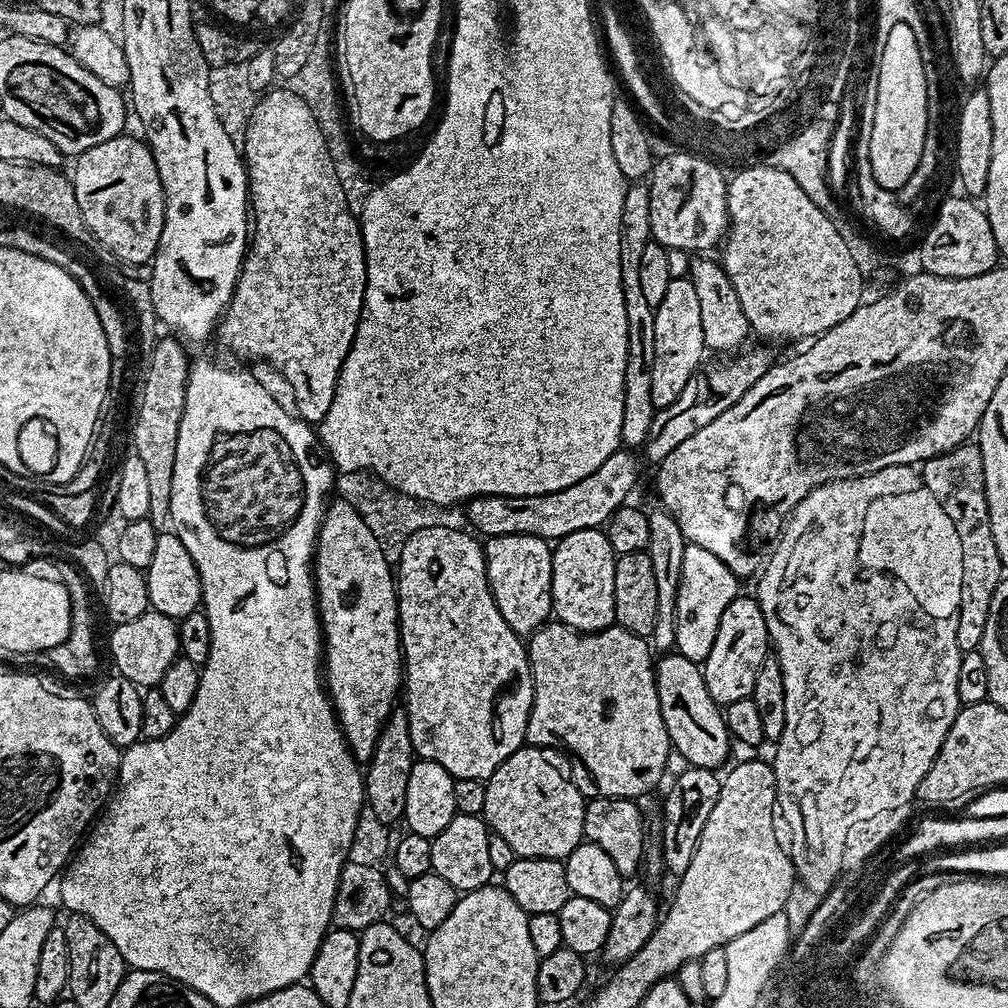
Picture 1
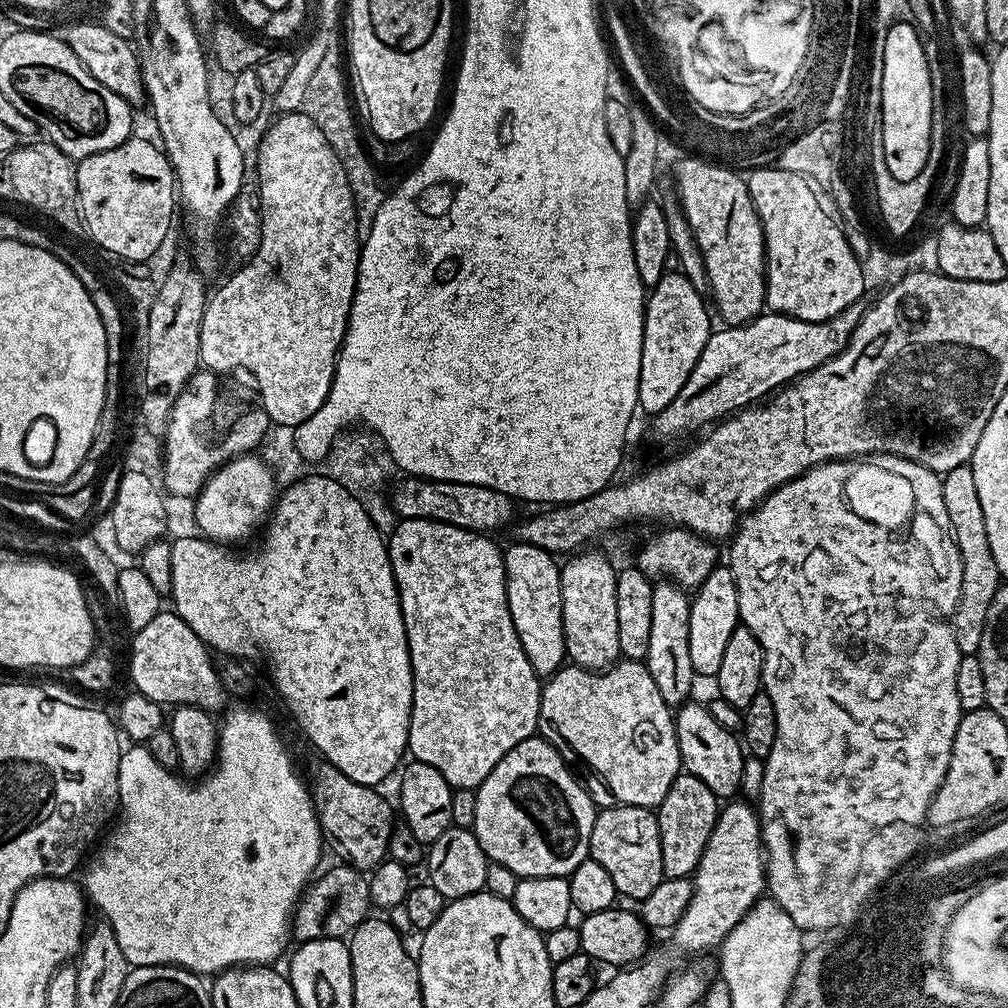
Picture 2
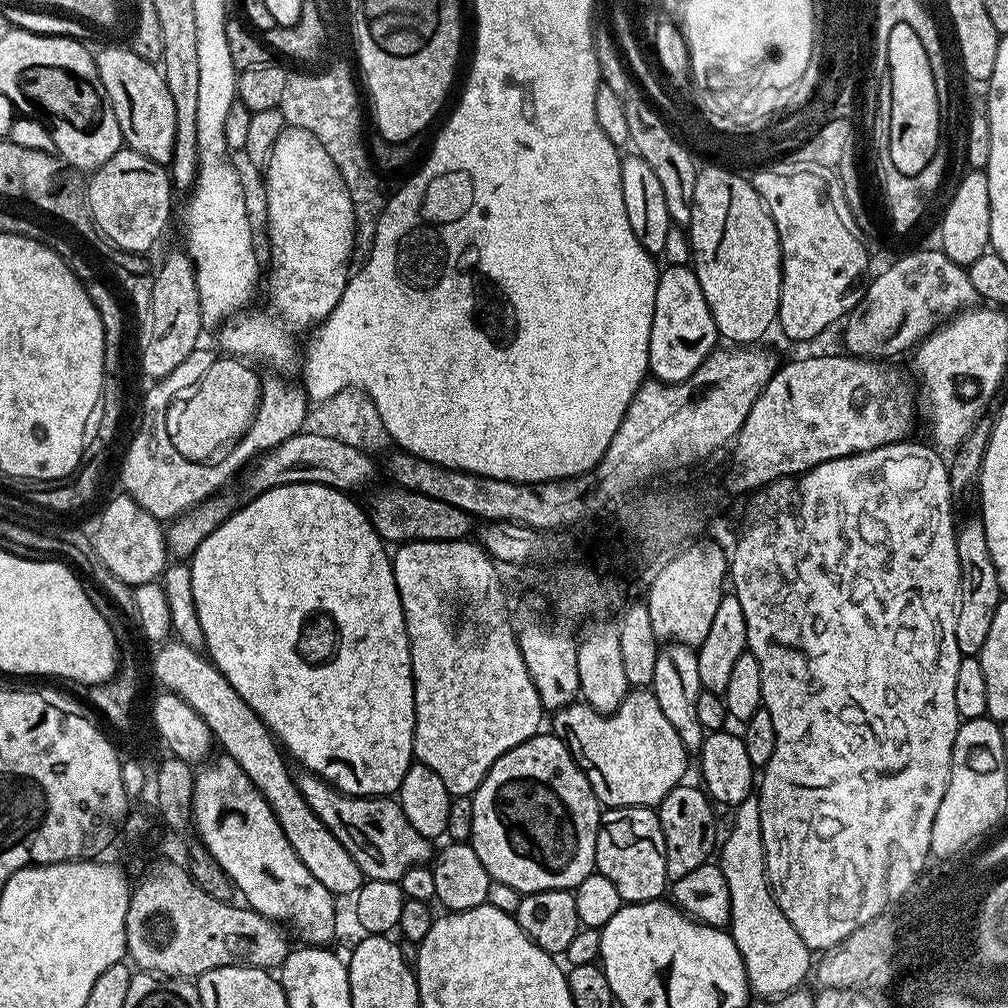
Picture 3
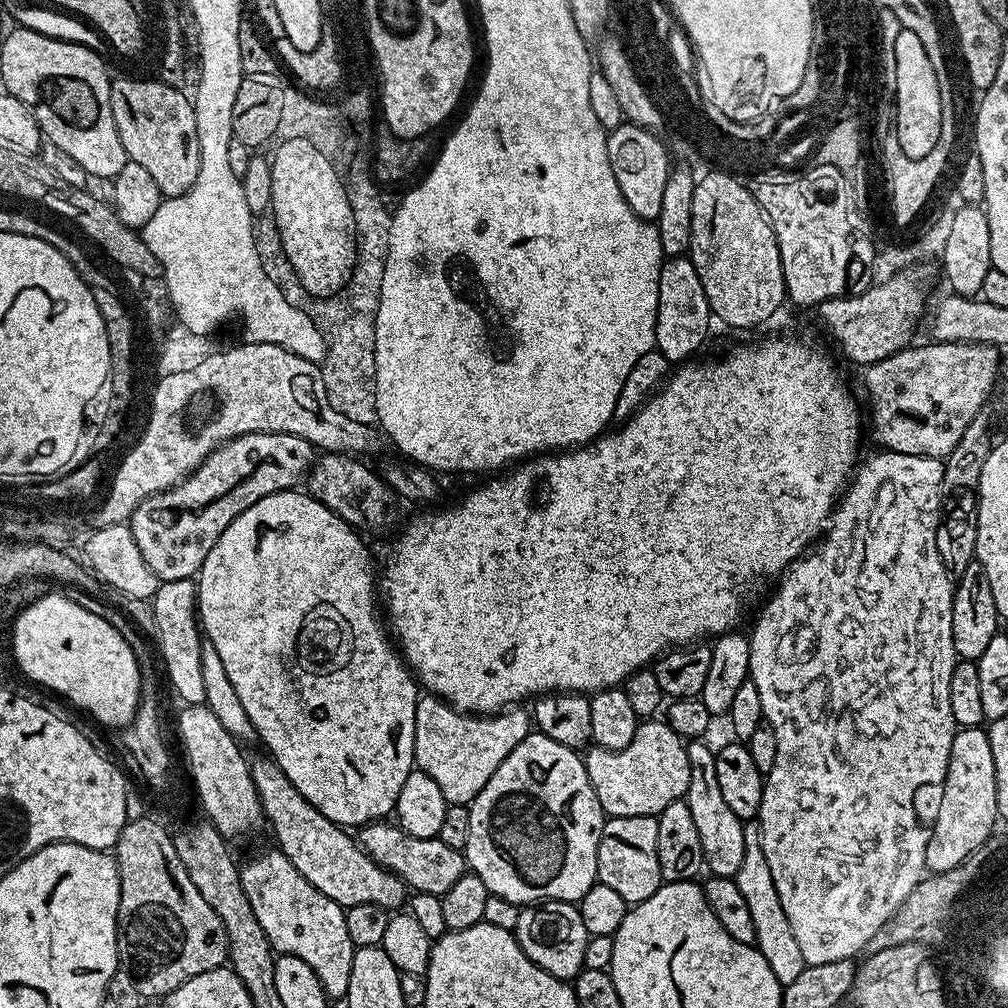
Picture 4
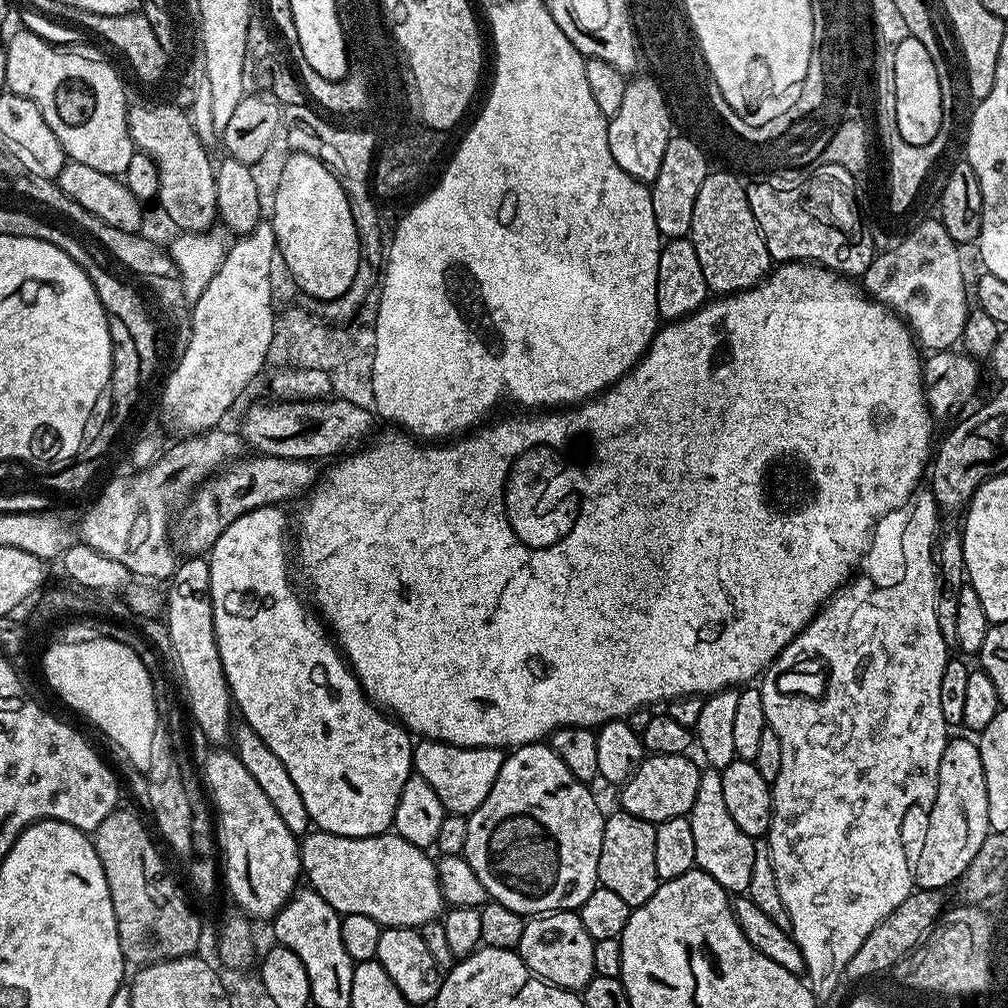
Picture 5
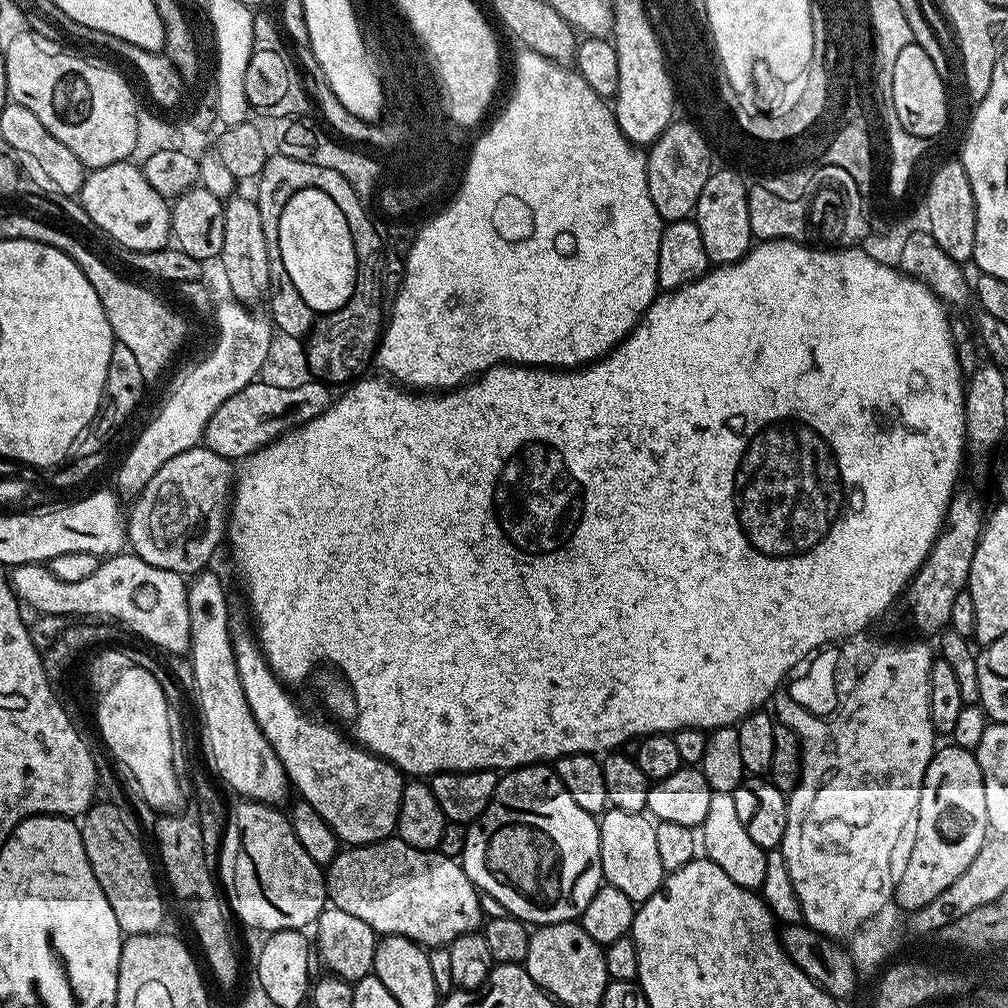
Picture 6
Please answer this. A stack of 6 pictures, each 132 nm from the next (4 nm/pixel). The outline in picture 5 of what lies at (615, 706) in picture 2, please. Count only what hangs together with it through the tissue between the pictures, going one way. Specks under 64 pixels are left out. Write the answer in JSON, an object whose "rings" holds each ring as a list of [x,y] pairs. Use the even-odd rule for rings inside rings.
{"rings":[[[645,755],[636,773],[619,789],[619,807],[638,818],[649,820],[654,825],[670,818],[687,816],[694,806],[694,798],[698,795],[698,782],[702,771],[699,763],[696,765],[688,759],[687,755]]]}

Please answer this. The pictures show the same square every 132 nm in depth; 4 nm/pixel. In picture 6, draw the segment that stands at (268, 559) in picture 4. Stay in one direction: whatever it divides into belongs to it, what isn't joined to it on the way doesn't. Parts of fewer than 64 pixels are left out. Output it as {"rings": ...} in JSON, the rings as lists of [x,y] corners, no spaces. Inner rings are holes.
{"rings":[[[236,634],[232,637],[238,678],[254,714],[254,722],[258,722],[274,754],[278,754],[289,785],[300,791],[299,799],[303,803],[314,806],[314,810],[322,814],[341,841],[355,846],[389,839],[396,832],[402,790],[406,783],[404,773],[389,760],[373,756],[367,748],[361,748],[335,723],[323,724],[318,717],[307,716],[288,693],[291,691],[284,681],[268,665],[259,643],[248,636]]]}

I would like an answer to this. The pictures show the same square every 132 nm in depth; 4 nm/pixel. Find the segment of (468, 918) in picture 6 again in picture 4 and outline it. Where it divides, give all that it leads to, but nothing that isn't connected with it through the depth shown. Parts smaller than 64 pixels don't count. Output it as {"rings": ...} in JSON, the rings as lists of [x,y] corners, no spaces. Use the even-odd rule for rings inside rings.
{"rings":[[[267,754],[252,756],[248,765],[254,778],[254,786],[258,790],[260,804],[264,808],[264,819],[276,835],[275,847],[294,862],[298,874],[306,878],[326,898],[338,902],[347,910],[354,906],[373,904],[389,910],[396,910],[404,900],[406,885],[399,876],[389,872],[382,865],[367,855],[355,839],[347,836],[345,829],[339,824],[330,822],[326,814],[319,812],[296,787],[286,778],[284,771],[276,765],[276,761]]]}

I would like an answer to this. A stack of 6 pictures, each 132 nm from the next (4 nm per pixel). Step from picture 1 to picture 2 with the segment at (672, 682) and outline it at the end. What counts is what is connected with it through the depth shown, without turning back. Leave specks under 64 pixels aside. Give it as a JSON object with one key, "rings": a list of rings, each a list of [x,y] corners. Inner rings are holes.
{"rings":[[[689,702],[677,707],[674,712],[676,737],[683,771],[687,775],[698,778],[710,786],[717,798],[732,798],[735,792],[741,791],[740,783],[744,773],[746,759],[745,749],[738,739],[737,733],[726,730],[718,722],[714,722],[711,707]],[[728,796],[728,797],[724,797]]]}

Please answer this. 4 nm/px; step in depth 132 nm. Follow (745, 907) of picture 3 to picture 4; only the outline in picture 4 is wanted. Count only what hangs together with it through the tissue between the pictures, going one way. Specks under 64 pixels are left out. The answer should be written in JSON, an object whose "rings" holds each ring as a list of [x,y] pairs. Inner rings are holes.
{"rings":[[[748,822],[744,825],[746,838],[746,854],[742,854],[742,866],[738,866],[735,882],[742,896],[746,898],[750,918],[753,919],[754,934],[756,935],[755,947],[770,962],[775,970],[776,977],[781,986],[794,982],[796,973],[805,967],[802,950],[798,950],[798,941],[794,938],[794,930],[790,930],[790,921],[786,918],[786,910],[782,910],[782,901],[778,898],[778,890],[774,890],[774,878],[770,874],[770,866],[766,863],[766,854],[762,850],[762,834],[760,825]]]}

